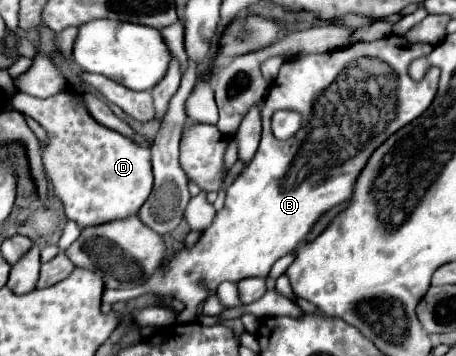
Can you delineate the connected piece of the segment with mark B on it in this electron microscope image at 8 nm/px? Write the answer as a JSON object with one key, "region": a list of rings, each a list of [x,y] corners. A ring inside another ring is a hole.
{"region":[[[385,36],[373,42],[355,42],[349,48],[339,48],[337,52],[325,52],[321,56],[301,56],[297,60],[285,62],[279,70],[275,84],[269,88],[267,100],[263,104],[263,136],[261,146],[257,148],[253,160],[245,166],[245,170],[231,182],[225,184],[225,150],[227,140],[219,132],[217,126],[211,124],[191,124],[181,138],[181,168],[185,174],[195,180],[201,190],[205,192],[219,192],[225,190],[225,208],[217,212],[213,224],[203,232],[199,242],[191,248],[181,250],[171,262],[161,266],[155,276],[145,282],[141,288],[131,290],[105,290],[103,302],[115,304],[125,302],[129,298],[137,298],[145,292],[155,296],[173,296],[185,302],[185,309],[179,313],[179,322],[191,323],[197,318],[197,306],[217,290],[217,284],[229,280],[237,282],[245,276],[267,276],[271,266],[283,258],[285,254],[293,252],[301,240],[309,234],[313,224],[331,210],[333,206],[349,200],[353,196],[355,182],[363,172],[371,154],[399,128],[407,126],[411,120],[419,118],[435,98],[437,82],[439,82],[439,68],[429,68],[427,76],[421,82],[409,78],[407,68],[409,64],[419,58],[427,56],[433,50],[431,44],[417,42],[405,44],[403,36]],[[277,110],[295,110],[303,116],[303,128],[289,140],[277,140],[271,132],[271,116]]]}

